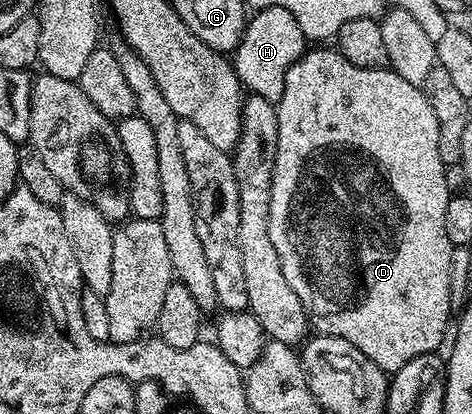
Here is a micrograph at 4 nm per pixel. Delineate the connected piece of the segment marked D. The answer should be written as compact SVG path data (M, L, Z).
M316 46L313 48L316 49L313 52L312 49L305 51L304 55L299 56L290 66L290 70L286 70L282 98L276 104L278 146L276 147L274 178L272 179L272 189L270 190L270 214L268 215L270 239L274 242L274 250L278 250L278 262L282 262L282 274L286 274L286 282L290 282L290 286L294 289L294 294L298 294L298 298L302 298L302 306L306 306L315 331L326 336L346 338L346 342L350 342L350 346L358 346L358 350L362 350L362 354L366 354L370 358L370 362L377 364L385 374L391 374L402 370L402 366L406 366L406 362L410 362L410 358L418 358L418 354L437 351L441 347L439 344L443 342L444 335L446 335L445 340L449 335L450 321L454 316L454 309L450 306L450 258L452 257L454 245L450 242L450 238L446 238L446 206L448 205L449 193L446 186L446 174L444 173L446 165L444 165L442 157L438 154L438 118L434 118L434 110L430 110L430 102L426 98L423 87L406 82L406 78L402 78L396 72L393 72L391 68L354 66L354 62L346 59L335 47Z

